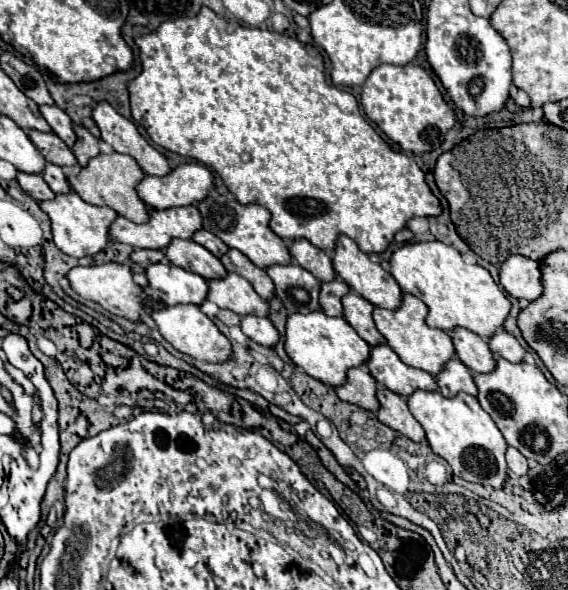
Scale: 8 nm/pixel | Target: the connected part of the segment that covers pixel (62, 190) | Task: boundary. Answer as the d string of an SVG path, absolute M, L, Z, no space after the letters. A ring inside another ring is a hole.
M46 164L40 176L46 180L46 184L52 188L52 192L56 192L56 194L68 194L70 192L70 184L68 184L60 166Z

